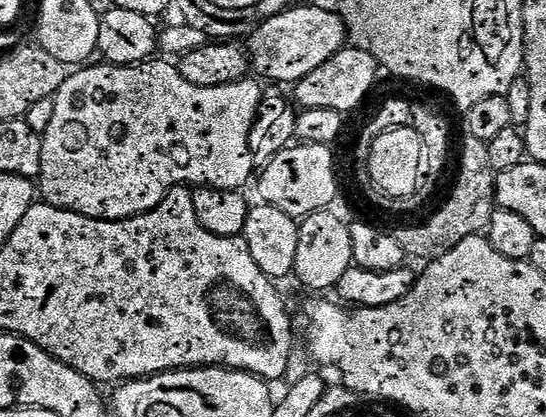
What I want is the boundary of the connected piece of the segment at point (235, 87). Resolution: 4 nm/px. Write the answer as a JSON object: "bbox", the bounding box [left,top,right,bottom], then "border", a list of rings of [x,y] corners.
{"bbox":[38,63,262,221],"border":[[[148,63],[143,67],[125,67],[122,65],[89,64],[80,67],[68,76],[62,87],[56,92],[54,103],[54,119],[50,119],[50,127],[42,134],[42,167],[38,178],[38,193],[45,202],[59,209],[74,211],[78,215],[97,217],[103,221],[125,221],[127,217],[136,217],[140,213],[149,213],[169,191],[180,186],[211,187],[222,190],[243,190],[248,180],[253,180],[252,161],[254,154],[250,147],[250,135],[260,113],[262,89],[252,79],[235,81],[222,87],[194,87],[194,83],[186,83],[182,79],[179,68],[172,65],[156,65]]]}

